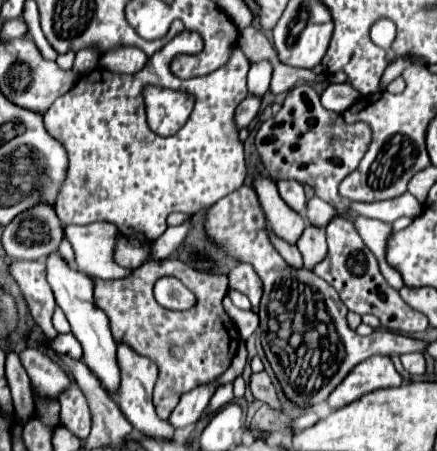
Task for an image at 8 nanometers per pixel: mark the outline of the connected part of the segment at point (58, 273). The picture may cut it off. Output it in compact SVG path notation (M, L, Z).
M54 252L54 254L50 254L46 258L46 270L48 270L48 284L50 284L52 292L54 292L56 304L64 310L64 314L66 314L70 326L72 326L72 334L82 344L82 350L84 350L82 360L84 360L84 364L88 364L88 368L100 378L104 388L110 394L114 394L114 390L118 388L116 342L112 338L106 314L92 300L92 280L90 280L90 276L80 274L78 270L70 268L68 262L58 252Z

